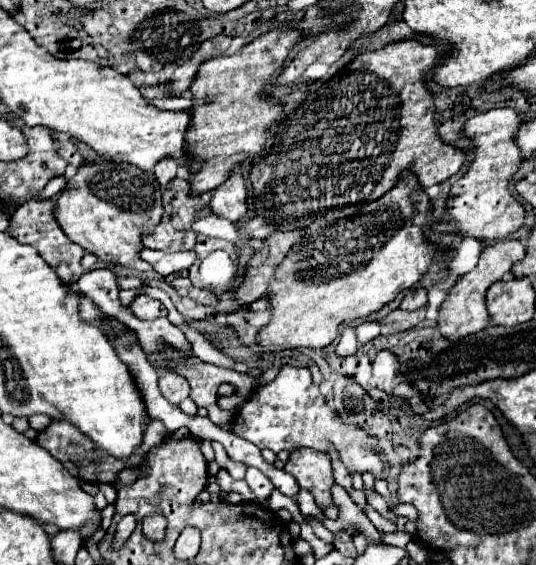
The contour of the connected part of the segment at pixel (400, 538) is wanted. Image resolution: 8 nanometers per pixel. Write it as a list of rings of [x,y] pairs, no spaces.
[[[395,531],[395,533],[381,533],[381,541],[387,543],[387,545],[395,545],[395,547],[405,547],[411,537],[403,531]]]

